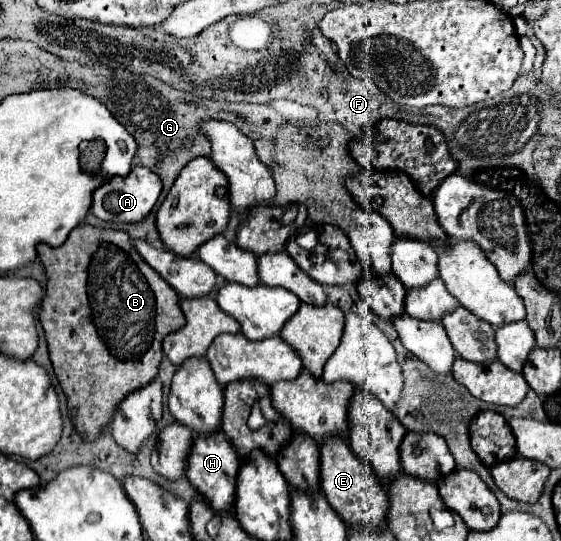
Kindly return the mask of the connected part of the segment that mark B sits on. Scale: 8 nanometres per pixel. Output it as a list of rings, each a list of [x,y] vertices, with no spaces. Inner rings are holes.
[[[80,225],[60,247],[38,245],[38,257],[48,275],[40,321],[46,331],[50,361],[60,387],[68,395],[68,415],[72,417],[76,433],[84,441],[94,441],[128,393],[146,387],[156,379],[164,337],[184,325],[180,297],[162,277],[158,277],[158,273],[154,273],[154,269],[150,269],[150,265],[146,265],[146,261],[142,261],[124,231]]]

